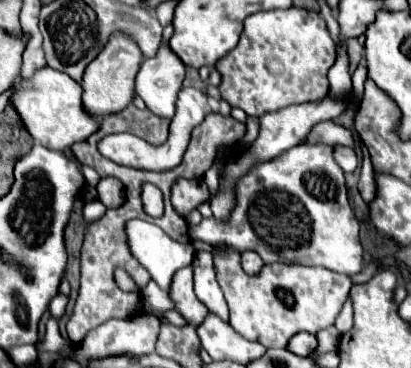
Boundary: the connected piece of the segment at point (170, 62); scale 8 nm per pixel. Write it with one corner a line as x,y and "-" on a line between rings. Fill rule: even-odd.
172,25
164,29
166,47
162,47
158,55
144,59
138,71
138,95
154,115
164,119
172,119
176,115
176,99
182,91
186,73
182,59
170,51
170,35

